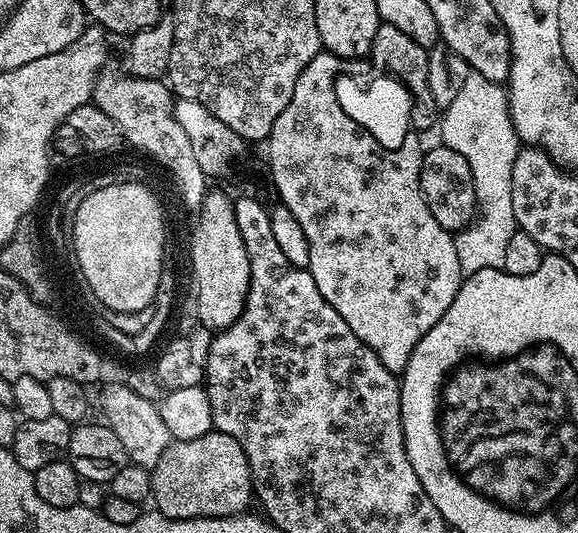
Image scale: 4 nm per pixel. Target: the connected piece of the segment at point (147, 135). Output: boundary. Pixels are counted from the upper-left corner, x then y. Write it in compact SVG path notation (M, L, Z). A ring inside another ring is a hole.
M109 69L100 74L95 80L95 106L115 122L120 136L126 142L128 139L137 150L152 155L161 166L168 167L175 178L180 201L191 209L198 209L209 190L209 179L204 175L201 165L197 165L197 157L193 157L193 145L189 137L185 137L185 129L177 125L170 86L163 79L138 79L130 73L122 74L114 75Z

